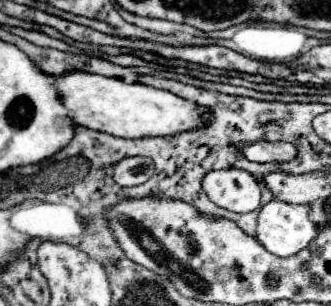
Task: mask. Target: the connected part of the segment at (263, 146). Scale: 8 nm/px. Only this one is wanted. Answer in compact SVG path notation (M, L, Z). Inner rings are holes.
M255 142L253 146L243 146L243 154L251 162L289 162L297 150L287 142Z

